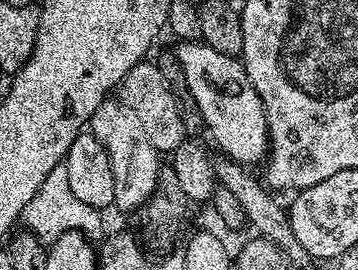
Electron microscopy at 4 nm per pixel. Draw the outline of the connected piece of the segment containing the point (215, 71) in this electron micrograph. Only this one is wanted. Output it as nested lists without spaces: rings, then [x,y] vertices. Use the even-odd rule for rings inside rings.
[[[203,40],[182,41],[175,46],[175,55],[195,102],[201,111],[205,126],[211,131],[216,145],[227,160],[237,163],[263,162],[268,156],[268,124],[266,111],[258,91],[250,83],[243,60],[222,55]]]

